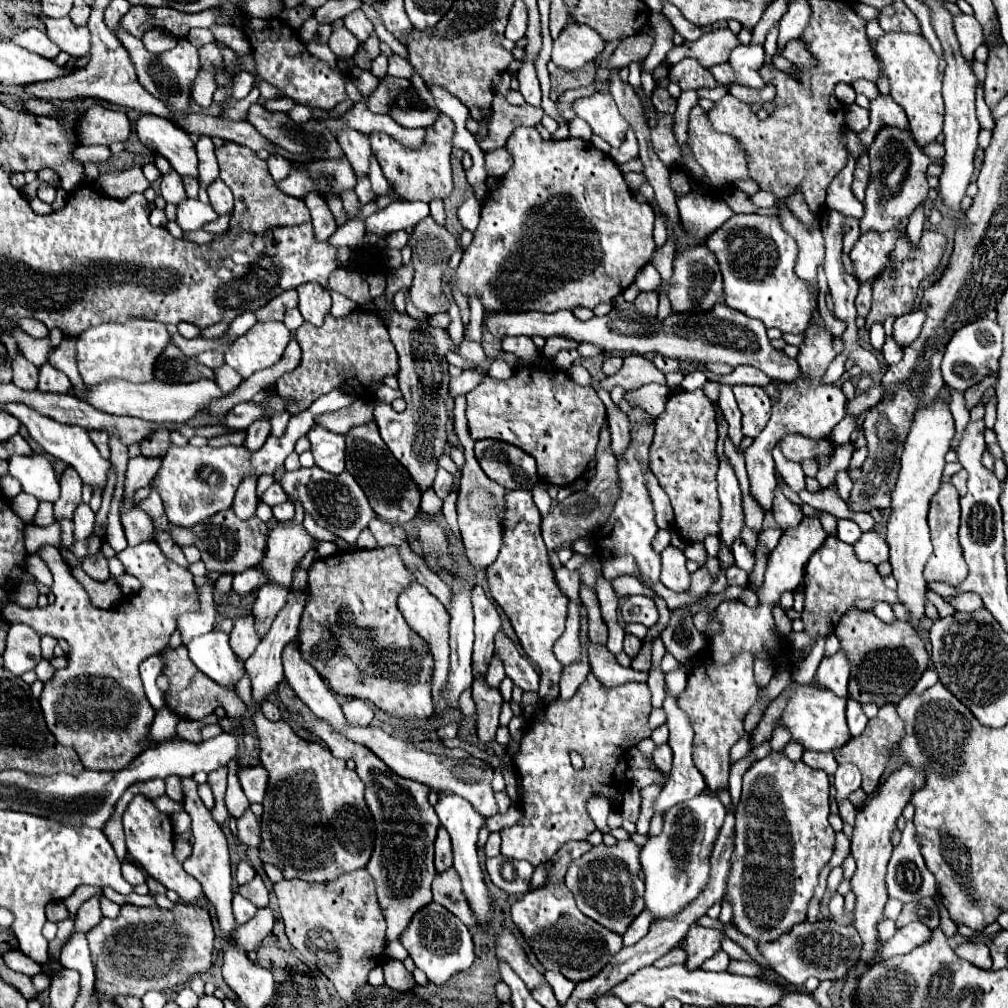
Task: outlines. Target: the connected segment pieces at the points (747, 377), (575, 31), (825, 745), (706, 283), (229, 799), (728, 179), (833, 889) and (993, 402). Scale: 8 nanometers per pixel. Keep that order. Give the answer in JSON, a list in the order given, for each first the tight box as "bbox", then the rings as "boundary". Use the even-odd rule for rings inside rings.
[{"bbox":[713,365,771,385],"boundary":[[[747,365],[743,367],[735,367],[735,371],[731,375],[725,375],[725,377],[713,377],[715,381],[719,383],[729,383],[729,385],[769,385],[771,379],[765,375],[765,373],[759,373],[759,369],[751,369]]]},{"bbox":[551,21,605,69],"boundary":[[[571,21],[555,39],[551,61],[563,69],[581,69],[587,61],[595,61],[603,49],[605,41],[595,29]]]},{"bbox":[777,685,851,751],"boundary":[[[799,685],[791,693],[791,699],[777,725],[789,727],[793,739],[801,741],[805,749],[833,751],[843,747],[851,739],[851,733],[845,721],[845,703],[847,699],[835,697],[835,693],[827,693],[827,689],[815,689],[815,685]]]},{"bbox":[667,245,725,313],"boundary":[[[695,245],[685,247],[675,255],[673,261],[673,275],[669,279],[667,299],[671,301],[671,307],[675,313],[707,313],[715,303],[725,303],[723,297],[723,277],[721,269],[717,265],[717,257],[711,253],[707,245]]]},{"bbox":[225,761,249,819],"boundary":[[[231,761],[229,765],[229,783],[227,783],[227,795],[225,795],[225,805],[227,805],[227,811],[231,817],[239,819],[241,815],[245,815],[245,809],[249,809],[249,801],[237,781],[237,761]]]},{"bbox":[689,105,749,189],"boundary":[[[697,105],[691,111],[691,119],[689,119],[689,147],[697,159],[697,163],[705,169],[707,177],[711,179],[711,185],[715,189],[721,189],[725,185],[733,187],[737,185],[739,179],[749,179],[747,177],[747,157],[745,153],[739,149],[739,143],[733,141],[733,137],[727,135],[719,135],[715,133],[709,125],[707,125],[707,113]]]},{"bbox":[827,867,843,895],"boundary":[[[835,867],[835,869],[829,873],[829,877],[827,877],[827,891],[829,891],[831,895],[837,893],[837,887],[839,887],[841,877],[843,877],[843,869],[841,869],[841,867]]]},{"bbox":[984,398,997,429],"boundary":[[[991,398],[990,401],[985,405],[985,415],[984,422],[986,428],[993,429],[996,423],[996,406],[997,406],[997,398]]]}]

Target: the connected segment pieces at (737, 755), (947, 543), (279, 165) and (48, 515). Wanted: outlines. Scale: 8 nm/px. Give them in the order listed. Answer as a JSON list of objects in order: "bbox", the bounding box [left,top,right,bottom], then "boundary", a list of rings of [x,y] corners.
[{"bbox":[730,732,749,764],"boundary":[[[746,732],[745,735],[731,748],[730,751],[730,761],[731,764],[735,763],[739,759],[747,755],[747,740],[749,740],[749,735]]]},{"bbox":[925,483,967,585],"boundary":[[[941,483],[939,491],[931,499],[929,509],[929,527],[931,527],[931,541],[933,541],[933,555],[925,565],[925,579],[927,581],[943,581],[949,585],[959,585],[967,573],[967,563],[963,561],[963,553],[959,549],[959,493],[953,489],[951,483]]]},{"bbox":[267,157,291,181],"boundary":[[[269,157],[267,165],[269,165],[269,173],[271,173],[271,177],[273,177],[275,181],[283,181],[283,179],[287,177],[287,173],[289,173],[289,167],[291,167],[291,165],[289,165],[285,159],[281,159],[281,157]]]},{"bbox":[34,502,54,527],"boundary":[[[40,502],[37,512],[34,516],[34,524],[40,527],[46,527],[51,523],[54,523],[54,509],[53,503]]]}]

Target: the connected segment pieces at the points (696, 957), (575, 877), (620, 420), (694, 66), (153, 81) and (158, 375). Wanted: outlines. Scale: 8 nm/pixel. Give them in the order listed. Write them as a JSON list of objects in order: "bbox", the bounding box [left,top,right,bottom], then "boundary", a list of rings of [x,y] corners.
[{"bbox":[679,925,723,971],"boundary":[[[691,925],[689,933],[685,935],[685,939],[679,945],[687,953],[685,967],[691,971],[699,969],[705,959],[709,959],[715,951],[721,949],[719,947],[721,937],[723,937],[723,933],[719,929],[705,929],[701,925]]]},{"bbox":[565,839,645,933],"boundary":[[[633,839],[615,847],[597,845],[591,853],[575,859],[565,875],[565,885],[573,891],[579,911],[613,933],[625,933],[631,921],[645,909],[643,881],[639,879],[639,847]]]},{"bbox":[597,391,631,457],"boundary":[[[597,391],[599,399],[605,403],[607,411],[609,411],[609,427],[611,427],[611,449],[617,457],[623,457],[623,453],[629,447],[629,439],[631,439],[631,421],[627,415],[623,415],[611,401],[611,397],[607,395],[607,391]]]},{"bbox":[669,59,717,91],"boundary":[[[691,59],[673,65],[669,71],[669,79],[673,83],[677,83],[681,87],[681,91],[689,91],[689,89],[697,91],[701,87],[711,89],[717,85],[717,81],[711,77],[709,69],[701,67],[697,61],[691,61]]]},{"bbox":[115,25,201,111],"boundary":[[[119,25],[115,27],[115,37],[121,41],[121,45],[127,49],[129,59],[135,67],[137,79],[139,83],[145,87],[145,91],[149,91],[153,97],[157,97],[159,101],[163,101],[169,109],[175,111],[187,111],[189,107],[189,97],[191,97],[191,83],[197,77],[201,65],[199,65],[199,53],[197,47],[193,47],[187,39],[179,39],[177,47],[173,51],[167,51],[165,57],[163,55],[153,55],[149,53],[143,45],[141,39],[135,39],[133,35],[129,35],[125,29],[121,29]]]},{"bbox":[155,343,215,383],"boundary":[[[169,343],[155,365],[155,379],[163,383],[191,383],[197,379],[213,379],[215,373],[201,365],[195,357],[187,357],[175,343]]]}]

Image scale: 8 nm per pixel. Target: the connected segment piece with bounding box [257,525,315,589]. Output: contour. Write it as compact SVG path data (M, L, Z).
M277 525L269 533L265 557L259 561L257 569L267 573L269 585L279 585L291 589L293 569L313 547L313 537L303 529L303 525Z

